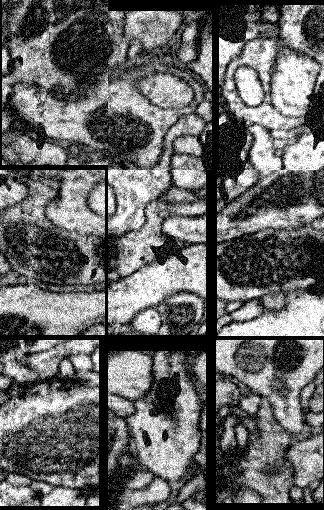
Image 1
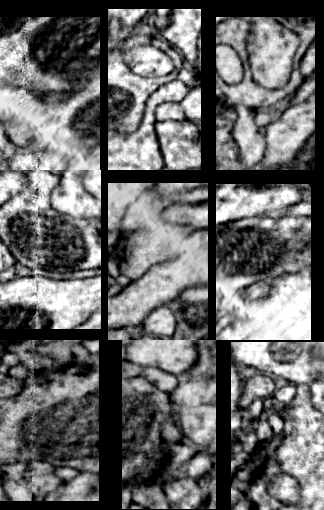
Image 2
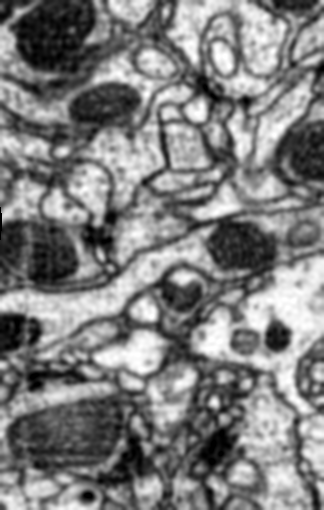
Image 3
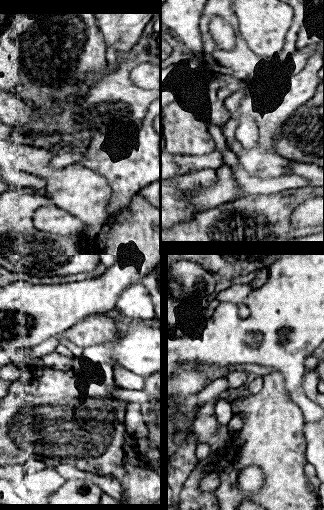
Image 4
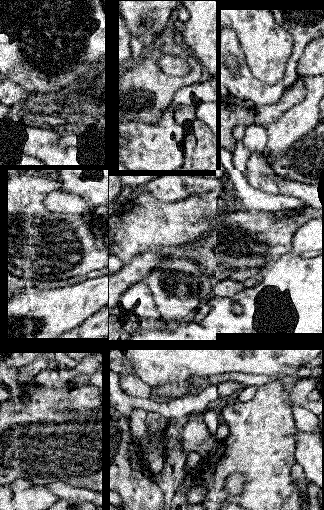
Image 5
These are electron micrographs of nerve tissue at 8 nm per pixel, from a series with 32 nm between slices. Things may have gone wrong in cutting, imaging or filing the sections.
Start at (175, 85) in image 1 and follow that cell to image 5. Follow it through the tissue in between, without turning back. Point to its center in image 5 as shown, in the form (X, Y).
(172, 65)

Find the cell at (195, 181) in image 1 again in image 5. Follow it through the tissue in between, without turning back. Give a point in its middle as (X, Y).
(203, 152)

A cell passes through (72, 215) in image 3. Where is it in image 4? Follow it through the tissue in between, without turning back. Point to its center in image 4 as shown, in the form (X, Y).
(50, 219)

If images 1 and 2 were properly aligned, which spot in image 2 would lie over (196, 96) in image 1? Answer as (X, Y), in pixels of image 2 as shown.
(175, 64)

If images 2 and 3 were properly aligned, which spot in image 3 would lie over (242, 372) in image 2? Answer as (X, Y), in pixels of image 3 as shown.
(204, 364)

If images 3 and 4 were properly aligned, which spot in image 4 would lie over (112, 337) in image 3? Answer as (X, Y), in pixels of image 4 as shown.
(106, 332)

